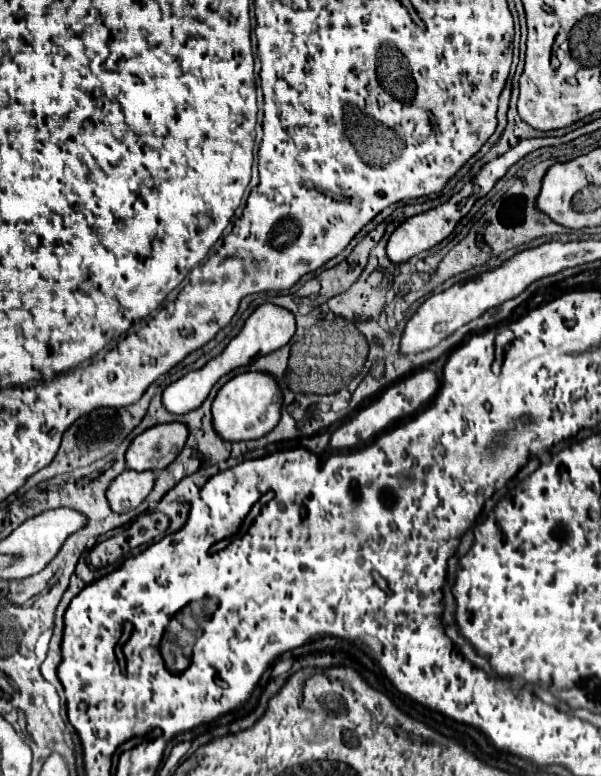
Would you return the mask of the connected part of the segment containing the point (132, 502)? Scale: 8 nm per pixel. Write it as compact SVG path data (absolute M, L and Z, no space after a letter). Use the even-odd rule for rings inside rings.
M124 470L118 478L112 480L106 490L106 500L112 506L112 512L124 514L140 506L140 502L148 496L154 486L156 472L134 472Z

